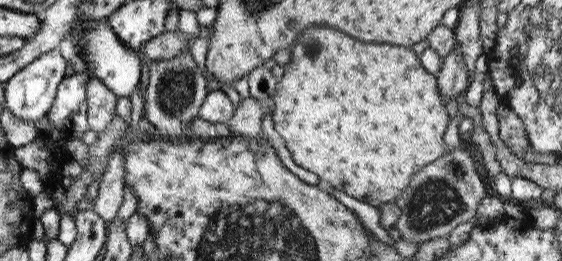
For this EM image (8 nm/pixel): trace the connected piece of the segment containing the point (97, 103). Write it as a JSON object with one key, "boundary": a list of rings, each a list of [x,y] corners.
{"boundary":[[[91,77],[86,84],[86,120],[94,132],[103,132],[112,120],[116,94],[102,84],[96,77]]]}

